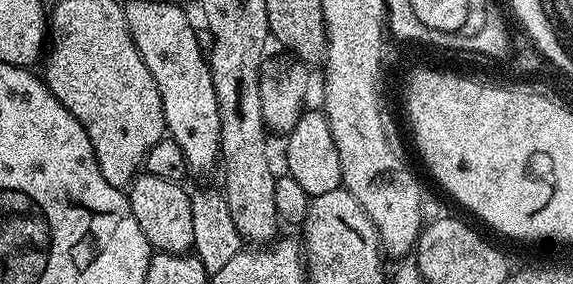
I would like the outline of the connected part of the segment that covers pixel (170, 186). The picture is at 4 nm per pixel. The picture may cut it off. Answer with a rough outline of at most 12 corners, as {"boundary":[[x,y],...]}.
{"boundary":[[145,171],[132,215],[151,250],[193,250],[191,194]]}

